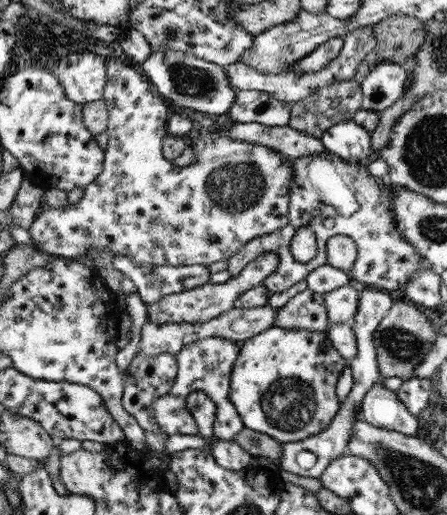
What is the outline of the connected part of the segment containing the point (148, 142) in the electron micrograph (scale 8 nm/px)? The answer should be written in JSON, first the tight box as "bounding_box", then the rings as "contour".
{"bounding_box":[28,49,296,266],"contour":[[[115,49],[111,52],[108,60],[108,86],[102,100],[108,110],[108,127],[106,128],[109,145],[104,150],[105,162],[104,171],[92,183],[88,185],[83,197],[75,204],[75,206],[67,205],[57,210],[45,210],[36,217],[36,221],[28,229],[33,245],[42,253],[57,255],[58,257],[78,257],[87,254],[88,250],[107,250],[113,255],[121,254],[121,256],[129,256],[135,262],[141,262],[145,265],[155,266],[191,266],[191,265],[210,265],[219,260],[228,260],[235,256],[244,245],[247,245],[253,238],[263,236],[264,234],[275,233],[276,230],[289,225],[291,220],[288,219],[288,213],[291,209],[291,194],[296,170],[292,162],[288,162],[279,151],[272,148],[262,146],[261,144],[253,144],[251,142],[240,142],[227,135],[217,134],[217,132],[203,132],[201,142],[197,142],[197,150],[201,150],[201,158],[195,158],[195,161],[189,166],[176,166],[161,154],[161,140],[167,136],[167,120],[169,120],[169,108],[165,106],[165,102],[159,96],[153,96],[147,82],[133,70],[129,68],[129,62],[121,60],[121,54]]]}

